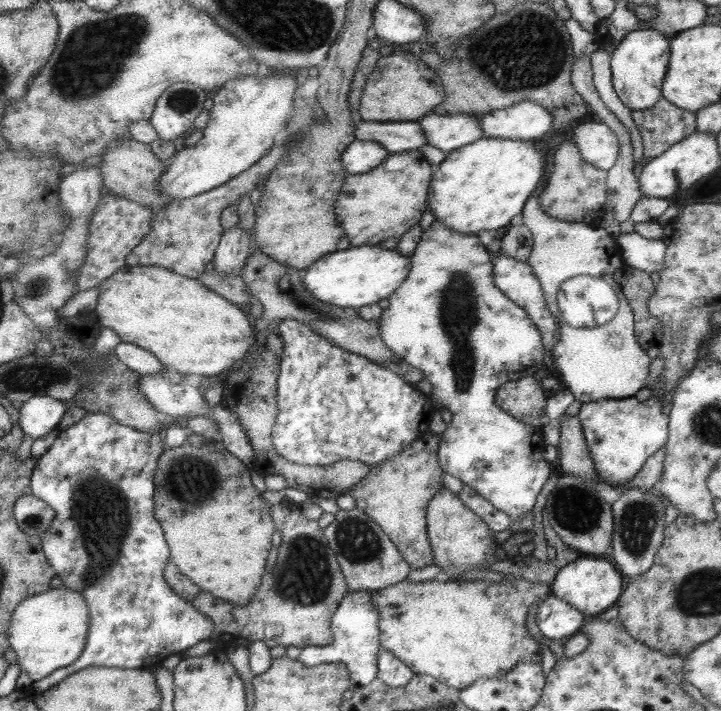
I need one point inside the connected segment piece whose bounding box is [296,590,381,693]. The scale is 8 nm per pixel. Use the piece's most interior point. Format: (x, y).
(355, 623)

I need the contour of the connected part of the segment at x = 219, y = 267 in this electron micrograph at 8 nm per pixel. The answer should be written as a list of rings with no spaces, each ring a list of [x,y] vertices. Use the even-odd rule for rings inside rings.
[[[236,224],[231,230],[223,231],[214,252],[213,269],[218,274],[241,274],[250,254],[250,241],[246,230]]]

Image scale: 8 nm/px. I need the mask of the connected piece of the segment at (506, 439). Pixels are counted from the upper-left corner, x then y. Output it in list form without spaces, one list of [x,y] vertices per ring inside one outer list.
[[[433,221],[433,224],[421,233],[419,242],[414,248],[413,254],[409,257],[410,270],[406,274],[401,286],[395,289],[393,293],[387,297],[387,308],[381,311],[380,317],[377,319],[380,337],[385,345],[407,364],[417,368],[423,373],[424,379],[431,385],[430,401],[437,408],[443,408],[443,412],[447,419],[446,429],[439,434],[438,446],[438,462],[443,472],[458,478],[463,484],[470,486],[473,490],[478,491],[484,499],[487,499],[500,511],[509,515],[512,521],[522,519],[523,515],[535,502],[535,496],[539,494],[541,486],[545,484],[547,476],[549,476],[549,466],[547,462],[543,462],[541,454],[533,454],[533,448],[537,448],[537,442],[533,442],[533,434],[539,436],[539,428],[531,426],[527,423],[519,422],[509,412],[504,411],[495,402],[494,394],[501,388],[505,381],[517,380],[518,378],[531,377],[539,368],[541,368],[543,360],[544,348],[542,347],[541,332],[538,330],[529,317],[529,315],[509,299],[494,285],[493,279],[493,262],[492,257],[486,248],[481,245],[477,236],[471,234],[463,234],[457,230],[451,230],[450,227],[443,226],[442,222]]]

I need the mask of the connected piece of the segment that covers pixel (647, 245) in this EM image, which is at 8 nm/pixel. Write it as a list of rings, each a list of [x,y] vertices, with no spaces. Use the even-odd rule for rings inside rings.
[[[635,231],[615,236],[621,247],[623,265],[645,271],[659,272],[663,266],[666,246],[660,240],[651,240],[639,236]]]

